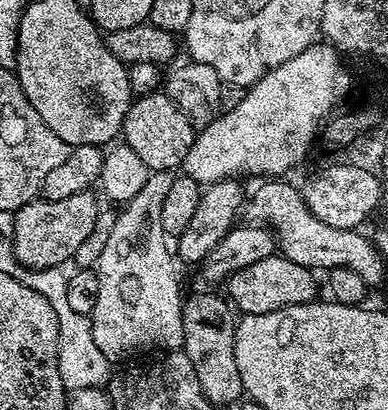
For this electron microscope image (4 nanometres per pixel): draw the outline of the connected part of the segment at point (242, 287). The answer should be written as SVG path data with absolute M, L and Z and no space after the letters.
M274 254L233 273L227 281L227 300L238 313L246 316L267 314L292 304L311 304L318 299L317 280L313 276L316 276L314 269L304 268L299 262Z

